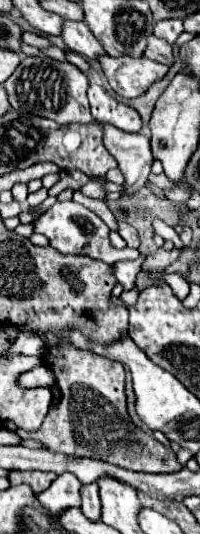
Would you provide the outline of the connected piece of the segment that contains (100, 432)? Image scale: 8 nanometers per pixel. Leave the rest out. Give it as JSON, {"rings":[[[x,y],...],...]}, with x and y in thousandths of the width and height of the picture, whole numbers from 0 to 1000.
{"rings":[[[335,640],[245,652],[215,667],[215,678],[265,693],[285,708],[285,719],[305,727],[305,753],[285,764],[245,768],[245,779],[195,805],[85,805],[115,824],[175,820],[265,846],[475,858],[675,884],[845,888],[915,880],[855,839],[825,839],[755,813],[715,809],[655,790],[635,775],[615,682],[555,678],[465,659],[415,659]]]}

